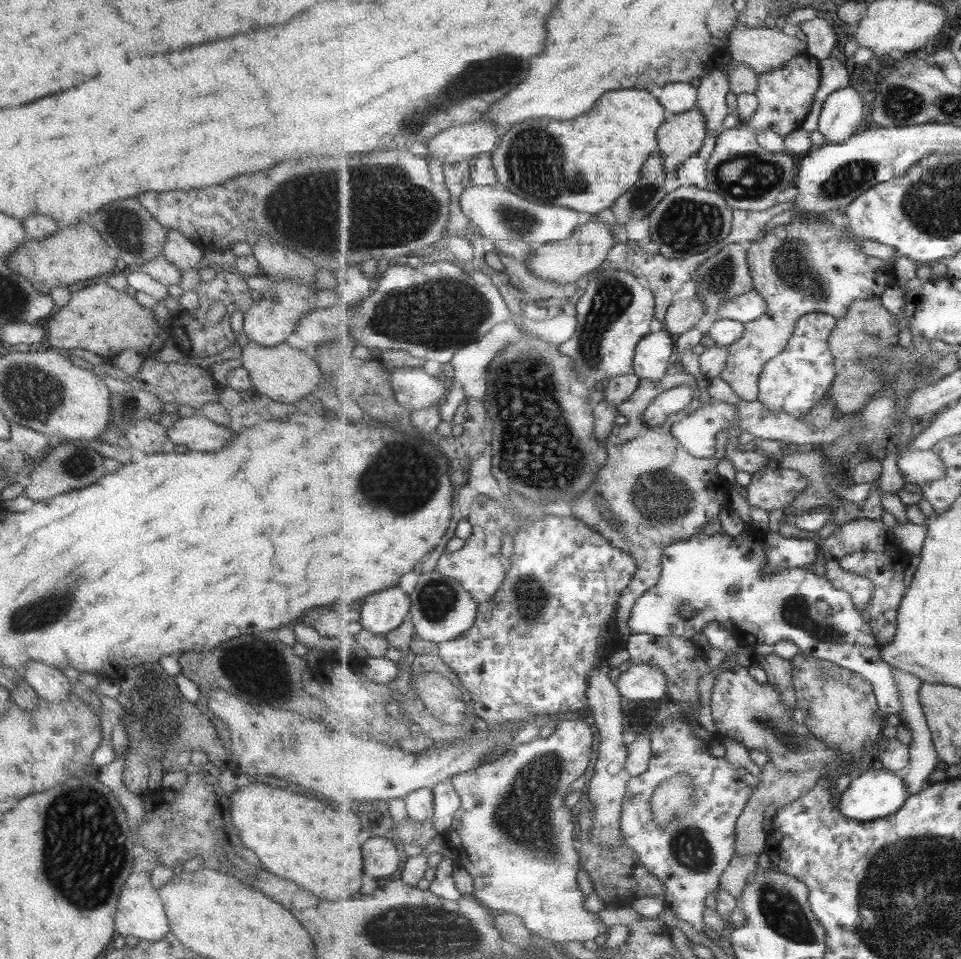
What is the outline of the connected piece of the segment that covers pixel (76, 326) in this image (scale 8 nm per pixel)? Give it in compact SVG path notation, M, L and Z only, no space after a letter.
M93 283L71 293L67 304L56 307L42 324L46 330L44 345L51 349L81 348L105 359L118 356L126 349L146 357L159 351L171 336L169 329L157 324L153 308L139 305L125 291L118 291L106 283Z

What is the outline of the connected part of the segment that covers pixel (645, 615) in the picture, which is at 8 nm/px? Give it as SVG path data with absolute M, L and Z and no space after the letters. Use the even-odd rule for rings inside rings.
M753 528L743 530L737 537L724 532L715 533L715 536L701 534L697 538L691 537L691 540L669 545L663 553L662 578L656 587L647 590L635 603L629 620L631 632L690 639L695 634L703 633L707 623L716 621L725 624L729 632L750 646L768 644L773 647L783 640L791 640L801 647L801 652L831 661L870 680L882 711L887 715L901 717L903 698L898 681L895 680L895 668L883 660L883 645L875 638L869 622L863 620L849 591L835 588L829 578L819 576L806 567L781 569L773 575L763 576L761 570L767 566L766 538L767 532ZM683 605L695 607L698 614L692 620L685 621L679 616Z

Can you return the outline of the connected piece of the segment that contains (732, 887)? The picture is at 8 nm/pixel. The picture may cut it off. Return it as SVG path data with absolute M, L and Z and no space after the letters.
M760 854L733 857L733 860L729 863L729 868L721 876L720 888L729 892L729 894L733 894L738 900L741 900L743 891L756 878L759 857Z

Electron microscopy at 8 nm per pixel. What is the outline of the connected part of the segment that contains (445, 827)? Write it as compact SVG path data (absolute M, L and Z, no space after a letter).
M450 780L436 784L433 795L435 814L431 824L439 833L445 834L453 825L456 813L461 809L462 800Z

